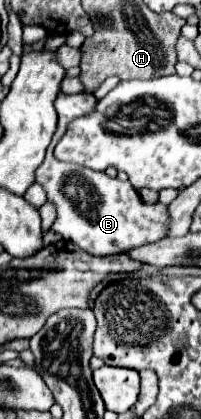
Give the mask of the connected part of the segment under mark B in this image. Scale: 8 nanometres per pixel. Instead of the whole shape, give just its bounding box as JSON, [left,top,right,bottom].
[37,93,171,257]

